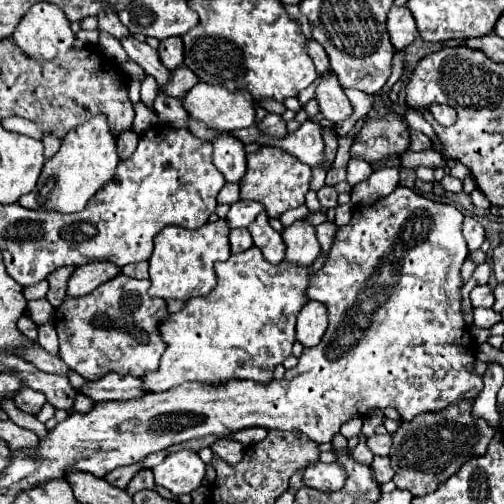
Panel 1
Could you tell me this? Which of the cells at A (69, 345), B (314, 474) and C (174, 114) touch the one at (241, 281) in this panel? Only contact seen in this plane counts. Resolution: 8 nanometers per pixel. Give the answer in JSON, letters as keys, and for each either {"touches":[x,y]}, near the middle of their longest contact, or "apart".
{"A":{"touches":[163,343]},"B":"apart","C":"apart"}

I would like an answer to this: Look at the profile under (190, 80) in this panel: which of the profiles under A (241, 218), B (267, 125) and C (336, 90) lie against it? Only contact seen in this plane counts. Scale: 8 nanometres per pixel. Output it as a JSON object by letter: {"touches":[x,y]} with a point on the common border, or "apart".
{"A":"apart","B":"apart","C":"apart"}

